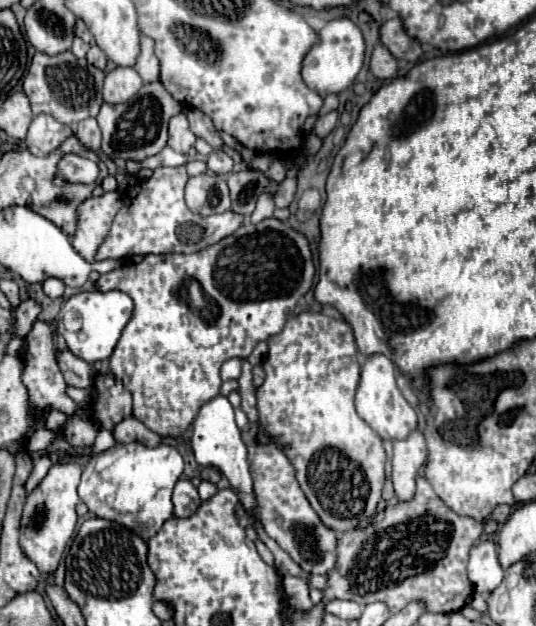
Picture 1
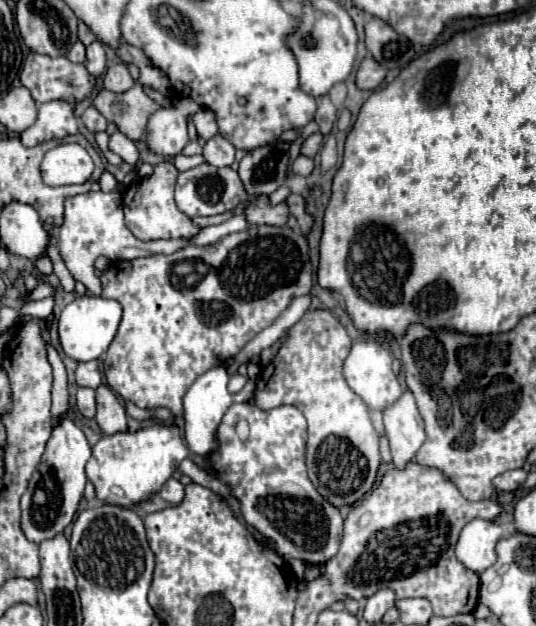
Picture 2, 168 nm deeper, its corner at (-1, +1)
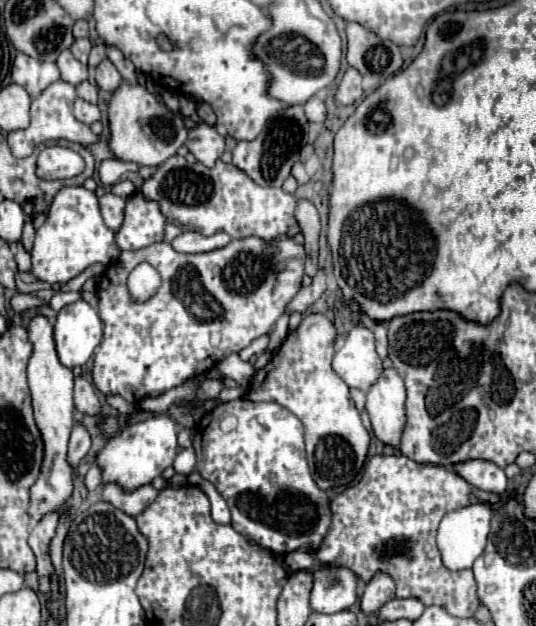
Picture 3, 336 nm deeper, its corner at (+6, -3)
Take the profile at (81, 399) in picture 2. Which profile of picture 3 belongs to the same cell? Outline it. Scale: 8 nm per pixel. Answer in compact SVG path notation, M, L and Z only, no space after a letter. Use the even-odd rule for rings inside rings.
M76 423L70 437L70 445L68 445L68 463L72 469L78 467L78 463L86 457L88 449L90 449L90 435L80 423Z

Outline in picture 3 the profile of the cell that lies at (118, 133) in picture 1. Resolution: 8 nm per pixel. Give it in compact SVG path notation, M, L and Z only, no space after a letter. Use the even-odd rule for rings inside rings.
M82 81L82 83L76 87L76 93L78 93L78 97L82 97L82 99L86 99L86 101L96 103L96 85L92 85L90 81Z

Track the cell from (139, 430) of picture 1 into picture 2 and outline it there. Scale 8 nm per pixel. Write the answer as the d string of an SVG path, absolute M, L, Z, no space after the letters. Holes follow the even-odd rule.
M99 385L95 389L97 393L97 425L105 435L125 433L129 431L129 417L123 409L123 403L117 399L117 395L111 391L109 385Z

